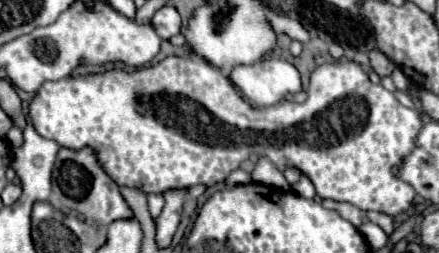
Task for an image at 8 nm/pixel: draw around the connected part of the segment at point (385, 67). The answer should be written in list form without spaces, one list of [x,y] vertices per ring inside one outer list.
[[[372,50],[372,52],[370,52],[370,64],[372,64],[374,72],[376,72],[380,78],[392,76],[392,72],[394,72],[394,68],[396,68],[396,64],[394,64],[388,56],[384,56],[384,52],[380,52],[380,50]]]

